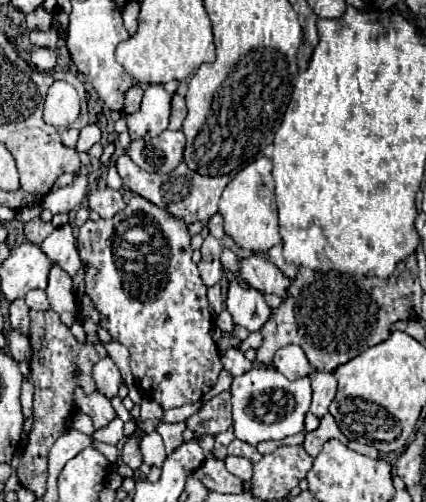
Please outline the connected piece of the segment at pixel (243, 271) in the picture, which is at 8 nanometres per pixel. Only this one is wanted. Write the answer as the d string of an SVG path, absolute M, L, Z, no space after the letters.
M252 254L250 258L240 258L240 272L238 272L252 288L266 292L266 294L276 294L276 296L286 296L286 288L290 280L264 256Z

